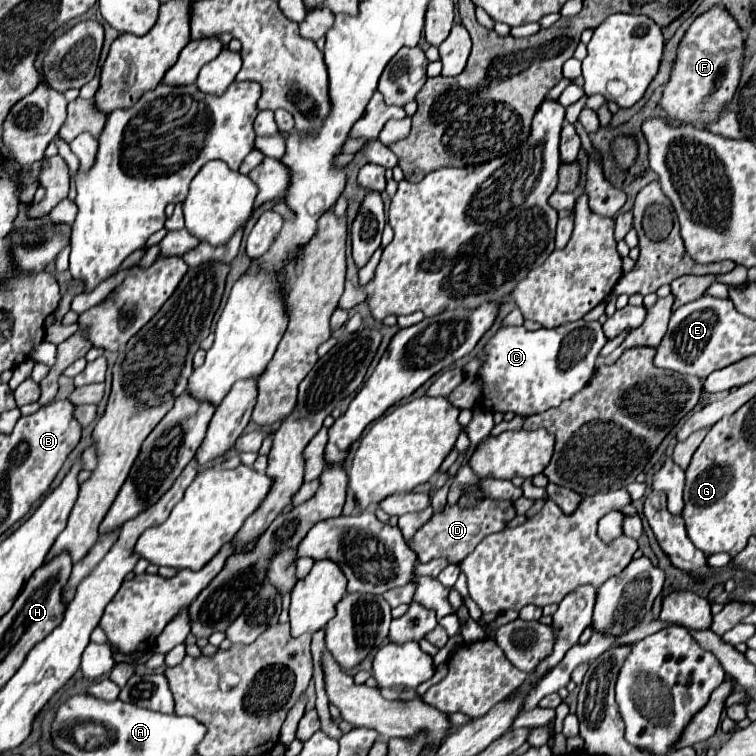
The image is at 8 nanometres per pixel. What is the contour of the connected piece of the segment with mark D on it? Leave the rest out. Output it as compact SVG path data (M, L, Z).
M484 498L480 504L476 504L472 508L462 508L458 504L454 504L454 506L446 504L442 510L434 512L434 516L432 516L432 508L424 508L422 512L414 512L414 514L404 514L398 522L398 528L402 530L404 536L412 536L412 532L416 532L408 540L408 546L410 546L410 550L414 550L418 554L418 560L422 564L426 564L434 558L440 558L440 556L448 558L450 564L460 564L480 544L480 540L484 536L504 530L506 522L512 520L514 516L516 516L516 512L514 512L512 502Z

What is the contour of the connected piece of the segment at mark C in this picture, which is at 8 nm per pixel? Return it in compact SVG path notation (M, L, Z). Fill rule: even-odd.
M570 322L558 328L540 328L526 330L524 326L502 326L482 348L480 360L482 366L478 370L478 380L482 382L482 404L490 412L514 412L516 416L532 416L546 412L550 408L560 406L572 394L576 394L592 376L598 352L606 344L606 336L602 332L600 322Z

